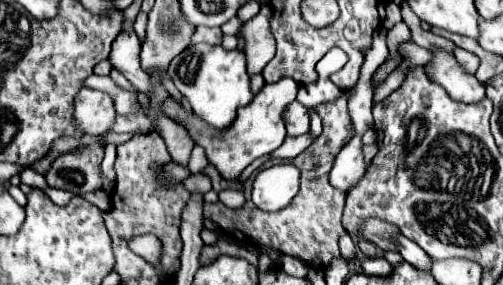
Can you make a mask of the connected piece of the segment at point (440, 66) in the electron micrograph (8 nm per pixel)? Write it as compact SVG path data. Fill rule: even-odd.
M432 49L432 53L434 59L426 65L426 75L432 81L440 83L454 101L480 103L486 97L484 85L478 83L474 75L464 73L454 55L448 55L446 51L440 49Z

